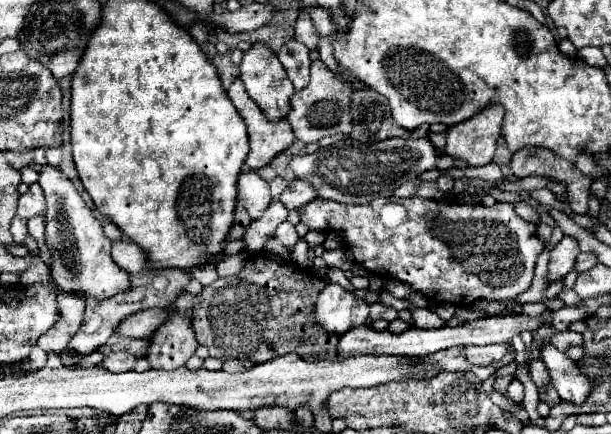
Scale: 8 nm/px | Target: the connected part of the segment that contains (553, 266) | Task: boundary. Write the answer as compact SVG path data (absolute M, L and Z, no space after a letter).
M564 236L562 242L556 244L556 248L550 252L548 272L546 272L546 278L550 284L562 280L574 268L574 260L576 260L578 252L580 252L580 248L570 236Z

